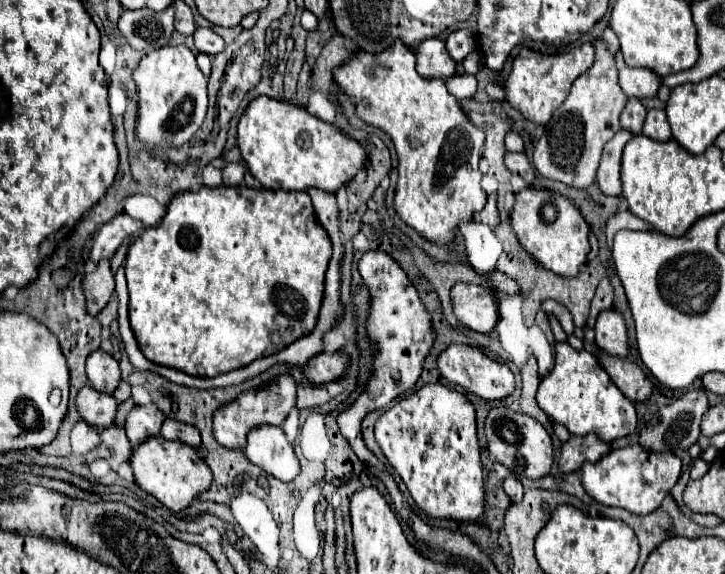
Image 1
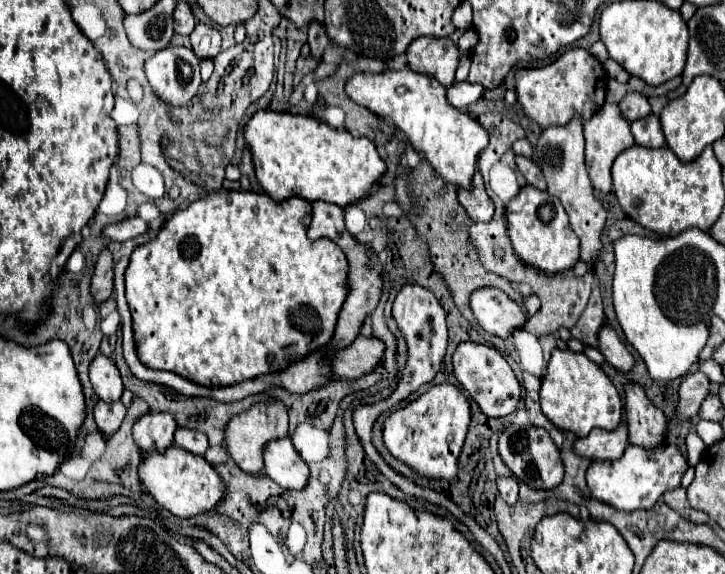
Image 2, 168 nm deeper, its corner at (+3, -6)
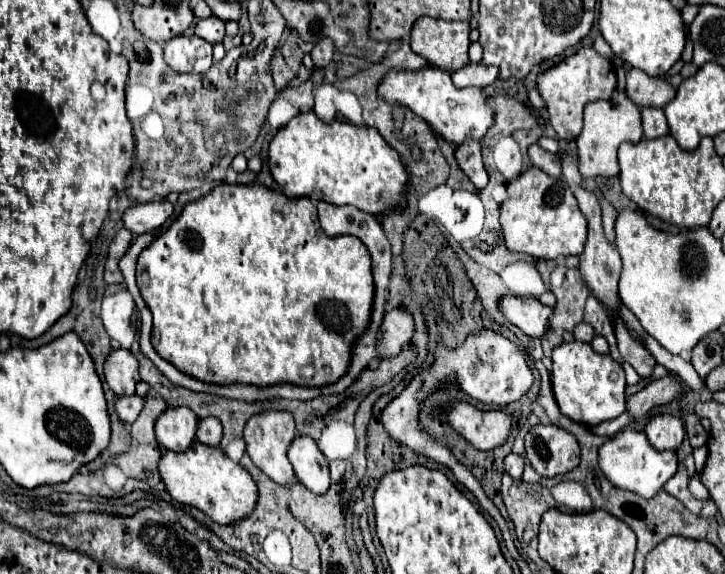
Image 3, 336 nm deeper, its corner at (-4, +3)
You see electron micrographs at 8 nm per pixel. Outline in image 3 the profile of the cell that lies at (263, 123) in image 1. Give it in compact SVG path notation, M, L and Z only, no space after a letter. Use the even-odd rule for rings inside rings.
M299 112L273 136L267 164L279 190L289 198L307 196L313 202L351 204L375 216L387 208L401 208L405 204L407 172L401 156L369 126L323 122L315 112Z

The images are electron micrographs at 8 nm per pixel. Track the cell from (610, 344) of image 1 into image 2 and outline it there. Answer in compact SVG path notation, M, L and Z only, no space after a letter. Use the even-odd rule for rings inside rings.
M604 325L598 333L600 339L600 353L604 355L604 359L616 367L622 373L628 373L634 367L634 359L632 353L628 351L628 347L618 339L618 335L614 333L612 327Z

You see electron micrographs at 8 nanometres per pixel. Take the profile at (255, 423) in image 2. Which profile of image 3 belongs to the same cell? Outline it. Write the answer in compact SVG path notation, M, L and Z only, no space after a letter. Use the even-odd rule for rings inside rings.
M267 410L267 412L259 412L259 414L251 416L247 426L245 426L245 432L243 432L243 438L247 444L247 454L251 456L253 464L257 468L261 468L271 480L275 480L277 484L283 484L283 486L291 486L293 482L297 482L293 468L285 456L293 436L295 436L293 414L291 412L279 412L279 410Z

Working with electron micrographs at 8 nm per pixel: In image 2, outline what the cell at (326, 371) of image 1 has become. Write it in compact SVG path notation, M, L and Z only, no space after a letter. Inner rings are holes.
M358 337L350 347L336 353L332 369L340 379L358 379L372 373L382 361L386 345L376 337Z

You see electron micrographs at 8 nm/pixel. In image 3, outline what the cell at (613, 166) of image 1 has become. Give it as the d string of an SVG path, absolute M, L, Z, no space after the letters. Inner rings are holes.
M615 90L609 100L591 102L585 108L585 124L583 132L577 136L579 160L581 160L581 174L583 178L613 178L619 174L617 164L617 150L623 142L639 142L643 138L641 128L641 114L639 106L633 104L623 90Z

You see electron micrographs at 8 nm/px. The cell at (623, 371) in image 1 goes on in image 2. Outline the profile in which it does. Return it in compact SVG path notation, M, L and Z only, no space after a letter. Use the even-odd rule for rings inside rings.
M640 385L626 389L626 421L630 431L630 443L644 449L654 449L664 443L666 417L652 405Z

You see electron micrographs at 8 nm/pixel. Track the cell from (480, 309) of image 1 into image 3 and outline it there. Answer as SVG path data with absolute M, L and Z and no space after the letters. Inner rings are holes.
M503 296L499 300L499 312L521 332L531 338L541 338L547 332L547 318L551 314L549 306L543 306L537 298L517 298Z

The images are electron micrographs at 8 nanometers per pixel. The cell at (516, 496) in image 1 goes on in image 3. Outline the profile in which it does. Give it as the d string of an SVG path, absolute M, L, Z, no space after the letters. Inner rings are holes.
M517 454L505 456L505 472L507 472L511 478L521 480L521 476L523 476L523 458L517 456Z

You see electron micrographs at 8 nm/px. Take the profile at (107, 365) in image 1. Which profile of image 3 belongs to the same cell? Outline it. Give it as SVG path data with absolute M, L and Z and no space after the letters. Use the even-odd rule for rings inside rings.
M113 350L105 362L105 380L117 396L133 396L139 382L137 360L129 350Z

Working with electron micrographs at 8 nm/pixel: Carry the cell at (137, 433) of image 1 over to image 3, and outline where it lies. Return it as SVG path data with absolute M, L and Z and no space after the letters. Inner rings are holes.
M167 408L155 420L155 436L161 448L183 452L195 440L197 416L189 408Z

